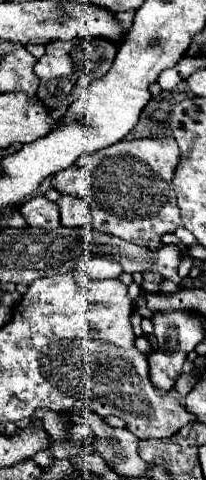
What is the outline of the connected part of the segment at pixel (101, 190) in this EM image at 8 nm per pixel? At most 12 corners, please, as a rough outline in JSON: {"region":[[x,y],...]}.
{"region":[[174,138],[122,140],[54,174],[94,230],[158,250],[182,226]]}

